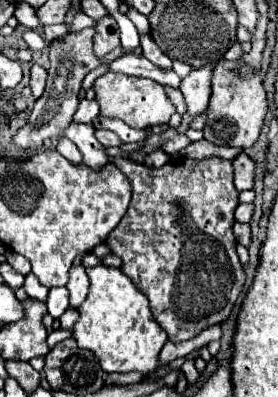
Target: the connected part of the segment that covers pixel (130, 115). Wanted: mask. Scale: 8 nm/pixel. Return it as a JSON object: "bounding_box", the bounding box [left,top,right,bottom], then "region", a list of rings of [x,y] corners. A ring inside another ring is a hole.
{"bounding_box":[94,71,176,129],"region":[[[108,71],[106,75],[96,79],[94,89],[96,89],[96,99],[100,103],[100,115],[122,119],[134,129],[146,129],[146,127],[154,127],[160,123],[168,123],[170,117],[176,113],[176,107],[168,99],[166,89],[150,79]]]}

